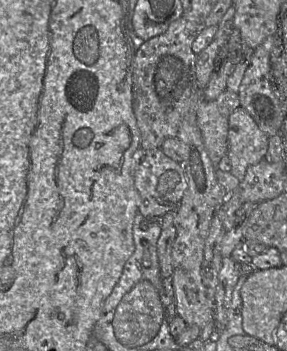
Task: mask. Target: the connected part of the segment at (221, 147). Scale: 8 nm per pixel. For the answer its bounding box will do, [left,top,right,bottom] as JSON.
[196,90,240,167]

